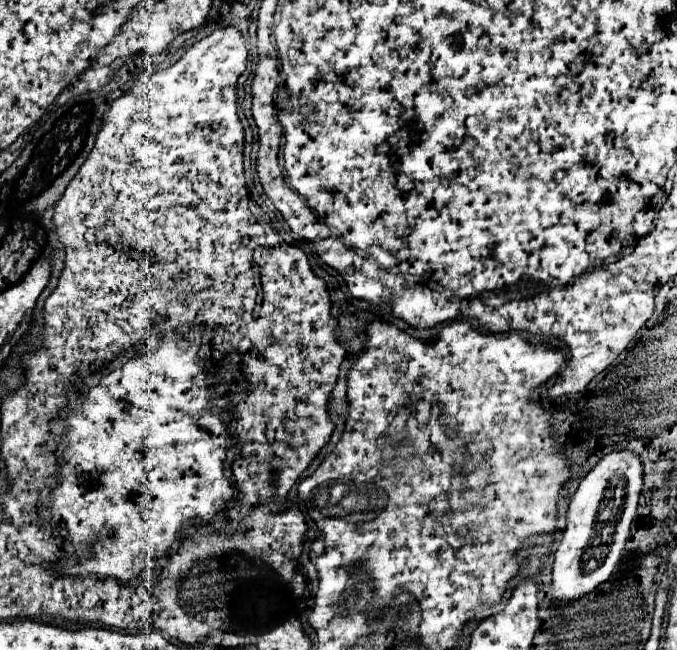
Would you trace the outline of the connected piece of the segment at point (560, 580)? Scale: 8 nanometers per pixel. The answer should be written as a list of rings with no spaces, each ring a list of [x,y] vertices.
[[[609,452],[581,480],[567,510],[567,528],[553,562],[553,600],[571,602],[595,590],[611,578],[629,540],[629,526],[635,518],[643,486],[641,460],[633,452]]]

